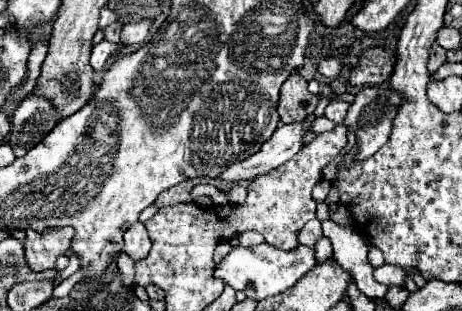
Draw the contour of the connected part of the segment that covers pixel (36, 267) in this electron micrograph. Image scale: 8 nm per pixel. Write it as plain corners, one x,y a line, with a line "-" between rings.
52,228
44,232
26,230
24,250
26,262
34,272
44,272
56,266
58,256
70,250
70,242
74,236
74,228

